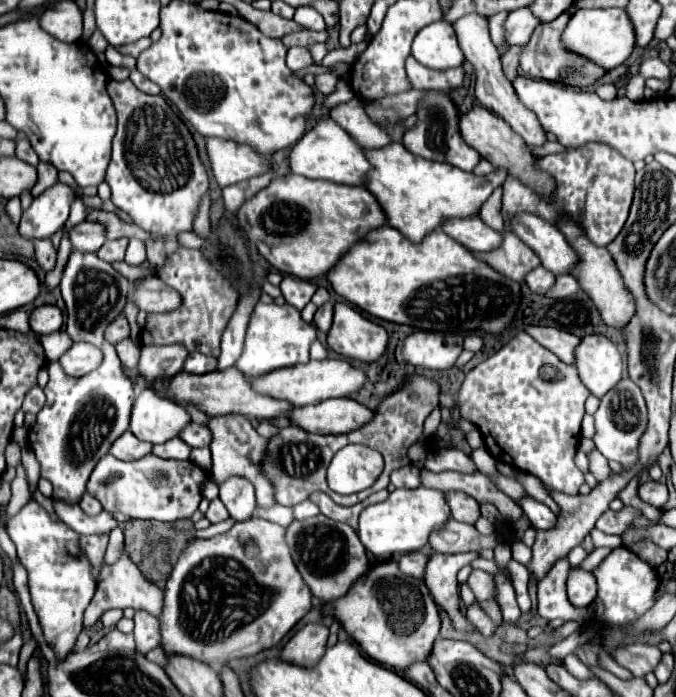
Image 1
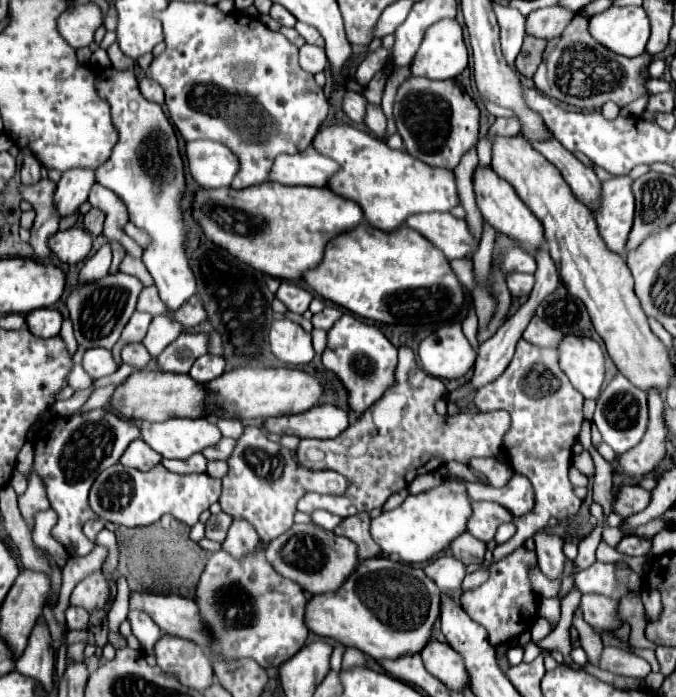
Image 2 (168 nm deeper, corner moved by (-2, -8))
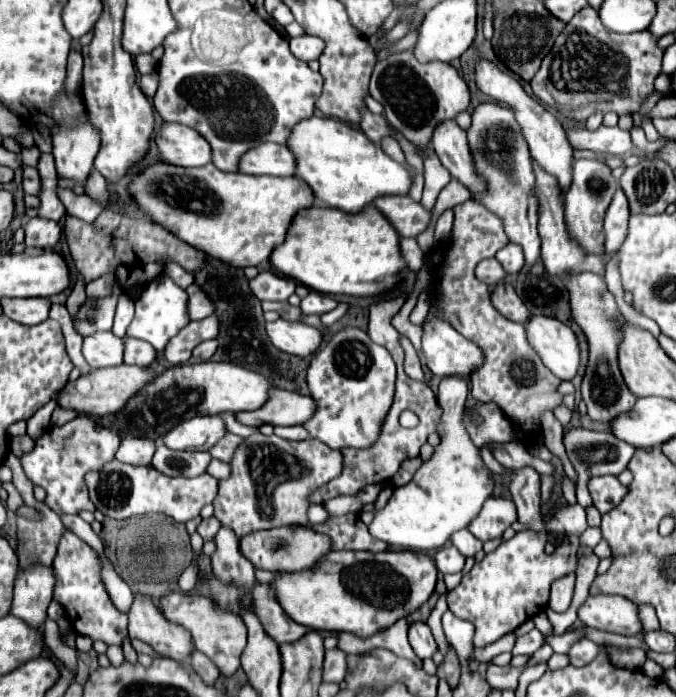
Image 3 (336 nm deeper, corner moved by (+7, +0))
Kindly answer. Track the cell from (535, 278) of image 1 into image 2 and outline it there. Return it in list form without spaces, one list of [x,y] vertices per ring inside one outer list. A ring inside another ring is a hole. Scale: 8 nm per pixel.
[[[508,274],[506,278],[506,284],[508,284],[508,290],[512,296],[526,296],[532,292],[532,286],[534,286],[534,276],[532,274]]]

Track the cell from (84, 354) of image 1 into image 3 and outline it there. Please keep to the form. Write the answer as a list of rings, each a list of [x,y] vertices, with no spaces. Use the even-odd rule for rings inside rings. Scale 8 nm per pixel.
[[[95,332],[83,340],[83,356],[91,368],[123,364],[123,340],[113,332]]]

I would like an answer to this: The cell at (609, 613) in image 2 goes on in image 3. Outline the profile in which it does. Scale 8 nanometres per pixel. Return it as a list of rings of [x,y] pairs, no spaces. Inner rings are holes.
[[[611,594],[587,596],[585,604],[579,608],[579,620],[589,628],[623,636],[635,636],[641,632],[637,606],[627,598]]]

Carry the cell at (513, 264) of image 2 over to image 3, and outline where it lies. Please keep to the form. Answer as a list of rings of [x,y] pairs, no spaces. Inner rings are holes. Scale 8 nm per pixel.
[[[507,244],[505,248],[501,248],[501,250],[497,252],[495,258],[501,262],[501,266],[503,266],[509,274],[517,274],[517,272],[523,268],[523,264],[525,264],[523,252],[521,252],[521,248],[519,248],[517,244]]]

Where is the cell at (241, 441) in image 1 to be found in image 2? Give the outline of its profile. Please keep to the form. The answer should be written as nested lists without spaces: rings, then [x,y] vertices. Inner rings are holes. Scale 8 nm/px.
[[[246,428],[242,438],[238,440],[230,460],[230,472],[222,480],[222,496],[220,506],[222,512],[230,514],[232,518],[240,518],[250,522],[260,542],[266,544],[276,536],[284,534],[294,524],[296,504],[306,492],[318,494],[342,494],[348,488],[348,480],[334,470],[308,470],[298,464],[292,450],[268,442],[266,434],[260,428]],[[262,452],[262,456],[260,456]],[[262,462],[262,464],[260,464]]]

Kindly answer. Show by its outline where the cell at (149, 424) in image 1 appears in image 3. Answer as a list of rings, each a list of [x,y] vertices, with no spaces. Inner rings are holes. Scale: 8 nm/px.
[[[195,416],[173,426],[161,440],[171,450],[209,450],[225,432],[219,416]]]

